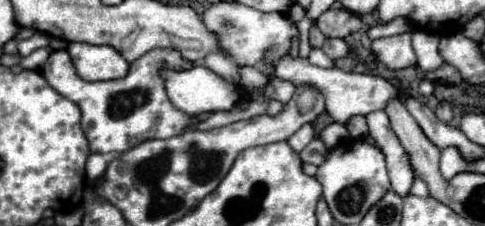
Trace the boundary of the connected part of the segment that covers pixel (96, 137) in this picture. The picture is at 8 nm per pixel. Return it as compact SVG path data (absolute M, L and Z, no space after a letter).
M151 49L137 61L129 65L129 73L121 79L111 81L83 81L71 63L67 51L53 51L47 59L47 67L41 69L47 83L65 99L73 101L81 111L81 127L89 141L93 153L125 153L135 145L147 139L167 139L183 133L191 125L205 121L211 113L199 113L199 117L191 117L187 113L179 113L175 105L171 105L163 77L159 69L167 65L169 69L187 69L187 65L195 65L185 59L177 49Z

